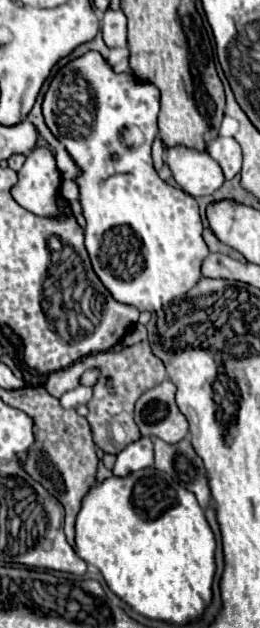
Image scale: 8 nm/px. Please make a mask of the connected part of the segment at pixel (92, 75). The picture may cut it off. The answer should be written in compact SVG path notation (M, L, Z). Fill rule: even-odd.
M87 51L85 55L69 61L65 67L61 67L57 71L57 75L51 79L49 83L49 89L43 97L43 117L45 117L45 125L49 127L49 131L65 145L67 153L71 155L71 159L75 161L75 165L79 167L79 175L75 177L75 183L79 187L79 201L81 201L81 207L83 207L83 217L87 221L87 227L85 227L85 247L89 251L89 257L91 257L91 263L93 263L93 269L97 273L97 277L103 281L103 285L109 289L109 293L119 301L119 303L127 303L127 305L135 305L139 311L155 311L159 309L161 305L173 301L175 297L187 293L201 277L201 261L209 255L209 249L201 237L203 233L203 221L199 217L199 209L197 209L197 201L187 195L183 189L173 189L171 185L167 185L165 181L159 179L157 171L153 169L153 161L151 161L151 143L153 139L157 137L159 129L157 129L157 113L159 113L159 91L157 91L157 85L155 83L143 83L139 81L133 71L125 71L125 73L117 73L109 63L107 59L99 53L99 51ZM137 127L144 135L144 143L137 147L127 147L122 141L122 131Z

